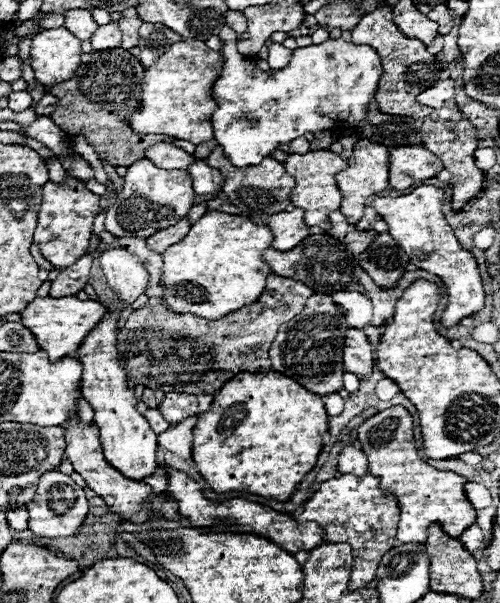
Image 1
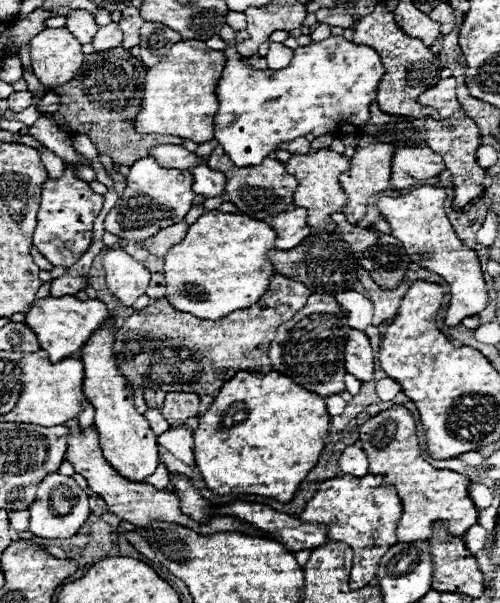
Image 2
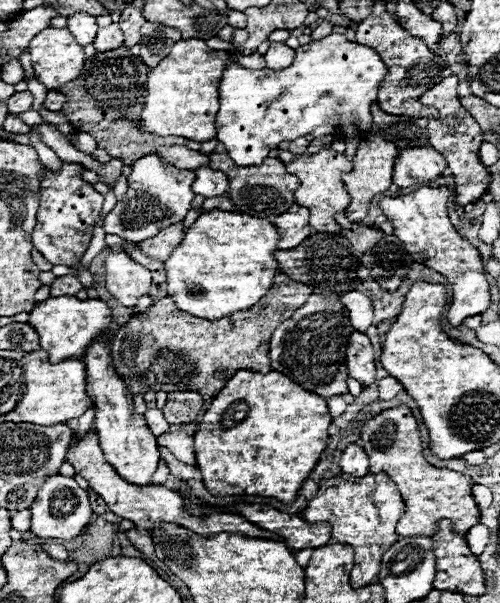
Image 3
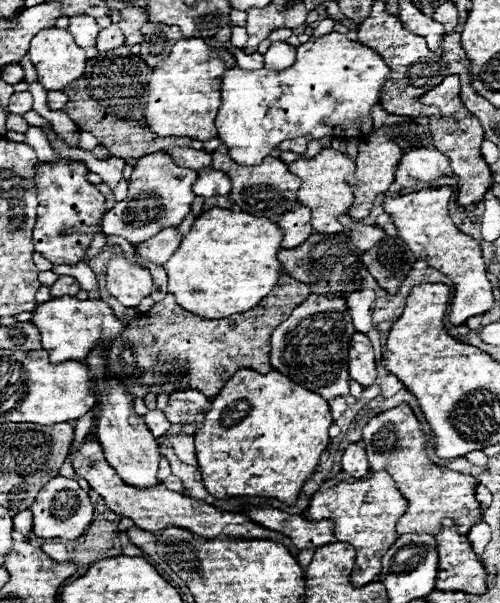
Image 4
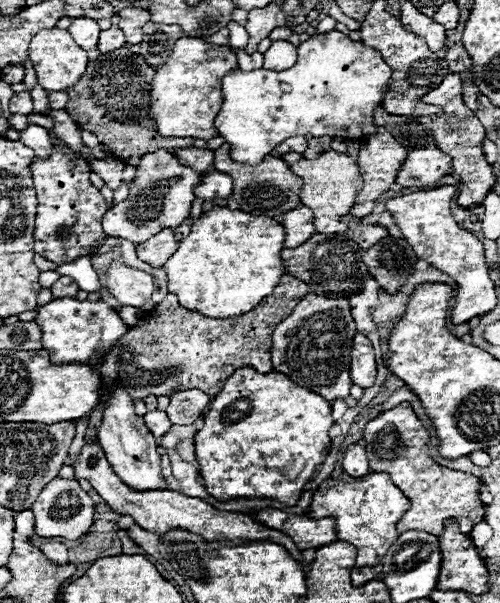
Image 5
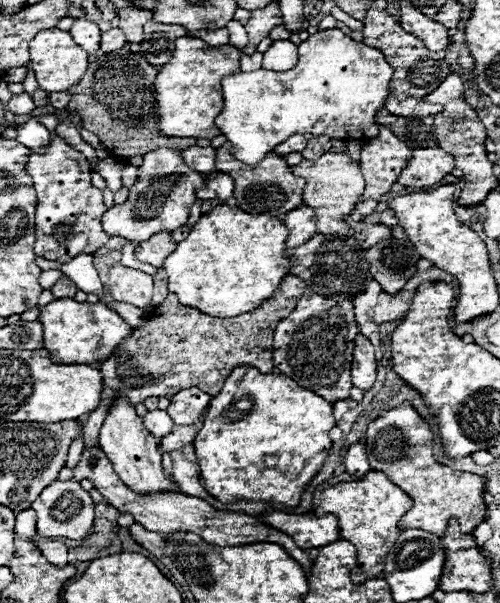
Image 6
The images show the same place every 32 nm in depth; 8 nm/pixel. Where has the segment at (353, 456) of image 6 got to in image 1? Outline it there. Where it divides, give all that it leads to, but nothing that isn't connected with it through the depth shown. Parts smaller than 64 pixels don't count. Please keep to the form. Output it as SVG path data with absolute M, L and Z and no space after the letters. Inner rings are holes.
M346 446L340 452L340 456L338 456L338 472L342 472L342 474L354 474L354 476L368 474L366 454L360 448Z

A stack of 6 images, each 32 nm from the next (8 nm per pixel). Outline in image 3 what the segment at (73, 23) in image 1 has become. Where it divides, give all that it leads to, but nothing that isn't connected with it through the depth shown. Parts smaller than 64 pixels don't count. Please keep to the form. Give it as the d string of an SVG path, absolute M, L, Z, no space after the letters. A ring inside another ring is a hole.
M78 12L78 14L68 16L68 30L72 32L72 36L76 38L76 42L80 46L88 46L96 38L98 24L96 24L94 16L90 16L86 12Z

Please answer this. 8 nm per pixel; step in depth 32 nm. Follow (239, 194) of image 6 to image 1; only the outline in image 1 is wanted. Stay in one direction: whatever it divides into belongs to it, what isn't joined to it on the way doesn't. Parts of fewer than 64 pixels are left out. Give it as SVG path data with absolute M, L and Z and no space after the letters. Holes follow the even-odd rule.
M216 146L212 150L212 154L206 158L206 164L224 174L222 192L234 206L240 208L242 216L256 218L256 216L264 216L264 214L278 214L290 206L290 190L294 190L294 178L290 178L290 174L286 174L284 166L280 162L276 162L274 158L266 156L262 160L262 164L258 164L258 166L234 168L232 162L226 160L222 148Z

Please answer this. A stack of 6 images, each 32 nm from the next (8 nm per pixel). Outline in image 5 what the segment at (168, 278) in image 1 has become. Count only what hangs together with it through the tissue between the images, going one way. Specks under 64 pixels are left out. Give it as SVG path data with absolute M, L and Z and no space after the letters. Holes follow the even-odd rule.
M214 206L194 222L190 234L178 244L178 250L170 260L166 260L164 270L168 274L168 290L178 296L178 302L184 308L198 310L208 318L232 318L246 314L248 310L254 310L262 298L270 296L286 274L286 262L280 258L284 238L284 226L270 216L252 216L242 210L230 210L228 206Z

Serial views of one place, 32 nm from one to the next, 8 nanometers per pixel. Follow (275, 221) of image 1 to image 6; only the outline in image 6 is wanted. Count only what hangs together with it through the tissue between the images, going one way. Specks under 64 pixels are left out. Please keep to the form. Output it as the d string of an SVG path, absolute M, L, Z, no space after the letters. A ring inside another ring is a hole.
M300 206L296 210L290 210L284 218L284 224L290 230L290 236L286 240L288 248L296 248L298 244L308 242L316 234L316 218L310 206Z

